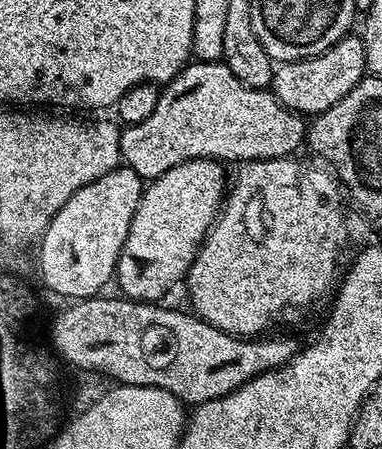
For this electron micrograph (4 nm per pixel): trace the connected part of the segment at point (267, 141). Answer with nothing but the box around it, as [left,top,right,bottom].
[119,61,304,181]

